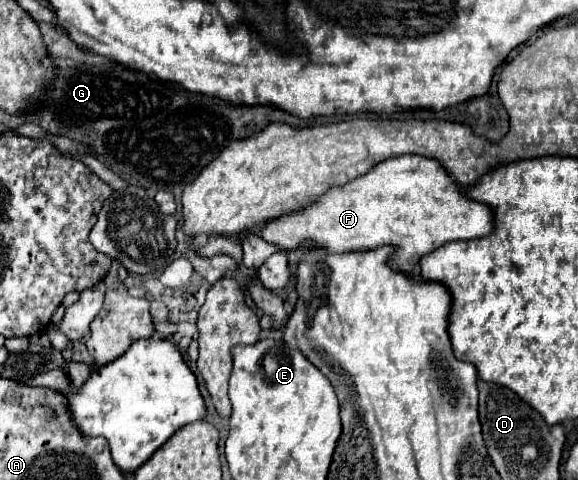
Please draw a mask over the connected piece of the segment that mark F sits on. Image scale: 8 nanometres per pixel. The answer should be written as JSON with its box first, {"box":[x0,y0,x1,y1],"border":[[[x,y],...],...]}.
{"box":[262,155,494,277],"border":[[[400,155],[378,163],[374,171],[368,171],[346,187],[334,187],[318,205],[312,203],[302,211],[266,223],[262,227],[262,237],[268,243],[280,245],[284,251],[296,249],[302,241],[314,241],[330,253],[396,245],[392,267],[410,277],[418,277],[420,259],[424,255],[448,241],[486,237],[494,227],[492,207],[470,199],[438,159]]]}

